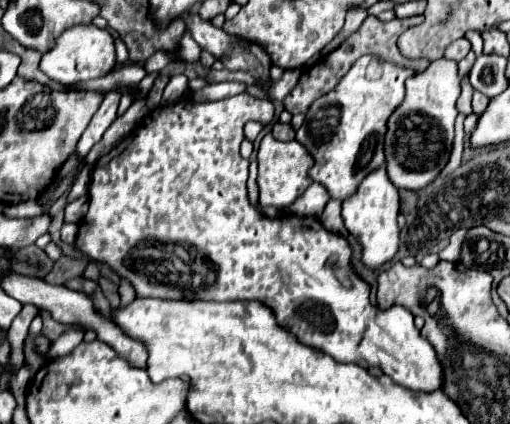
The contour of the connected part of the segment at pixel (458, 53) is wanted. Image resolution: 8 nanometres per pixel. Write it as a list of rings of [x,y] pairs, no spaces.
[[[461,37],[461,39],[455,39],[449,47],[447,47],[447,51],[445,51],[445,57],[447,59],[453,59],[453,61],[461,61],[461,59],[465,59],[465,55],[471,51],[471,43],[465,39],[465,37]]]

